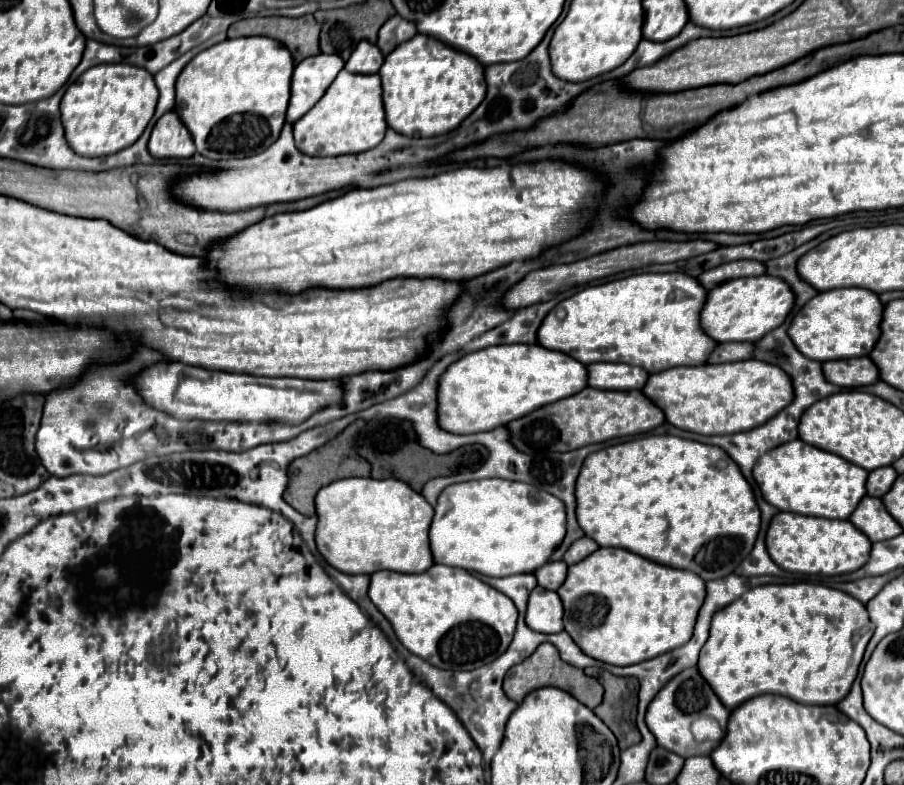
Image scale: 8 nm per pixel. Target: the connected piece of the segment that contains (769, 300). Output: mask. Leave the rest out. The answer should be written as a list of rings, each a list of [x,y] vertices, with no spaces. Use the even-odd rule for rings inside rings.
[[[771,275],[749,277],[749,279],[733,279],[715,287],[707,293],[705,305],[699,315],[701,329],[717,343],[729,341],[747,341],[755,343],[761,335],[777,329],[793,307],[793,291],[781,283],[781,279],[773,279]]]

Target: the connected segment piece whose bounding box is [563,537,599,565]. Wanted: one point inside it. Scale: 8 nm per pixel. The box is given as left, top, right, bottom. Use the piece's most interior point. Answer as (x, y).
(582, 547)

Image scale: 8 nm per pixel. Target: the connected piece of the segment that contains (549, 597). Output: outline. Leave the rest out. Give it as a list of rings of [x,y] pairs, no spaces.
[[[543,587],[531,591],[525,623],[537,633],[559,633],[563,629],[563,607],[555,591],[543,591]]]

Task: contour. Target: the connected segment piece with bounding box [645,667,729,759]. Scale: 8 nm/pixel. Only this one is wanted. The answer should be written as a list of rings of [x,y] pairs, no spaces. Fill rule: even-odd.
[[[687,667],[685,671],[677,673],[673,679],[669,679],[665,683],[665,687],[649,703],[645,723],[647,723],[649,731],[655,735],[657,745],[663,745],[665,749],[669,749],[673,753],[677,751],[677,755],[681,755],[685,759],[683,751],[687,751],[687,757],[693,757],[693,755],[709,755],[713,751],[713,747],[717,747],[717,741],[695,741],[693,733],[689,729],[695,719],[705,717],[705,715],[717,719],[719,725],[725,727],[727,719],[729,719],[729,709],[719,701],[719,697],[713,693],[709,683],[701,677],[699,669]]]

